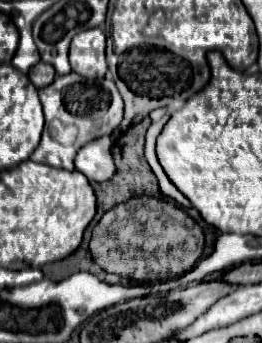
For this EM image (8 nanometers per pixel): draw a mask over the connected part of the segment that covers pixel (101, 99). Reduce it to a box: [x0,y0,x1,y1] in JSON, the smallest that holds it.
[31,73,123,169]

